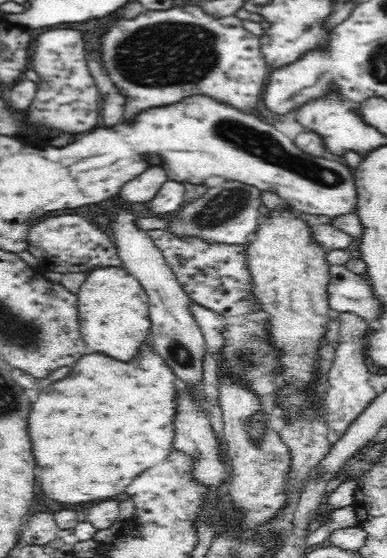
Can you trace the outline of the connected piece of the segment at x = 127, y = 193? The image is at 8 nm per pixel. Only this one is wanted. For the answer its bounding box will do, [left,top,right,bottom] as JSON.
[113,165,169,204]

